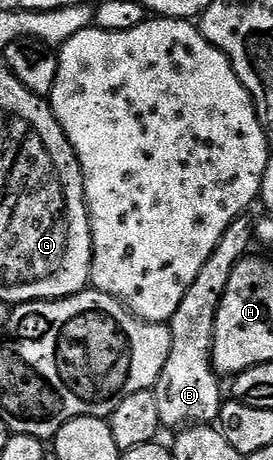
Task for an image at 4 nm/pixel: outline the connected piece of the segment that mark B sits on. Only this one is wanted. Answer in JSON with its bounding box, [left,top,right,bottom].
[154,212,256,428]

